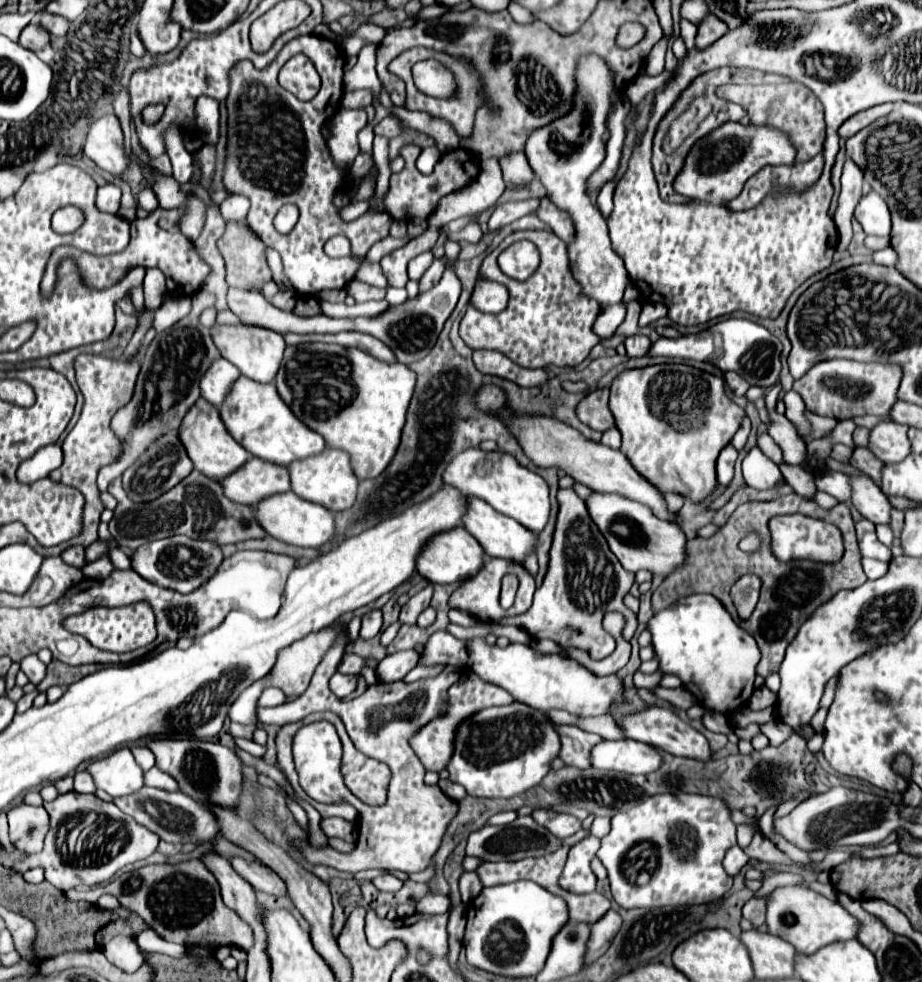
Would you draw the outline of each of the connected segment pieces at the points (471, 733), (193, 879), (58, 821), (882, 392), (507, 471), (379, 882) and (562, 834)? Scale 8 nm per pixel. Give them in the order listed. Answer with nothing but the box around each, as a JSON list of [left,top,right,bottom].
[[445,701,561,799],[103,859,254,953],[13,791,159,891],[793,359,903,421],[443,449,549,533],[373,875,403,891],[533,809,583,839]]

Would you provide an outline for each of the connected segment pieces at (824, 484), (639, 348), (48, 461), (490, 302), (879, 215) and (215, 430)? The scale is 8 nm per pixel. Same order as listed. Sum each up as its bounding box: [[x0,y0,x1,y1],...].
[[815,471,851,501],[625,335,651,357],[16,443,63,483],[473,281,509,313],[855,191,891,235],[179,399,251,481]]

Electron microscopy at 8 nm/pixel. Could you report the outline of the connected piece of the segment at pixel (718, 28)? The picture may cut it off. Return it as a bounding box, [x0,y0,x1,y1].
[695,15,727,49]

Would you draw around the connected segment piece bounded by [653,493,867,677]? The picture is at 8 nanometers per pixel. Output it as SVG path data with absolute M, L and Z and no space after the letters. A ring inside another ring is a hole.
M797 493L777 497L773 501L747 501L741 507L735 509L735 513L729 517L729 521L709 539L695 537L689 541L689 567L681 567L677 575L669 575L653 593L653 611L659 611L661 607L669 607L677 599L693 593L711 593L715 595L725 609L737 617L737 609L729 597L731 585L745 573L755 573L761 579L761 597L753 611L753 615L739 623L753 639L757 641L761 649L761 661L757 665L757 675L767 677L769 673L775 673L785 657L785 647L793 641L799 627L813 615L817 607L833 599L835 593L843 589L855 589L867 581L863 569L861 569L861 553L857 547L857 535L855 535L855 521L851 517L851 511L845 503L837 503L833 509L823 509L815 501L809 501L805 497L799 497ZM785 513L801 513L809 517L817 517L825 523L833 523L843 533L843 557L837 563L819 563L819 561L779 561L773 551L769 549L769 519ZM749 531L759 531L763 537L763 545L757 553L743 553L737 543L745 537Z

